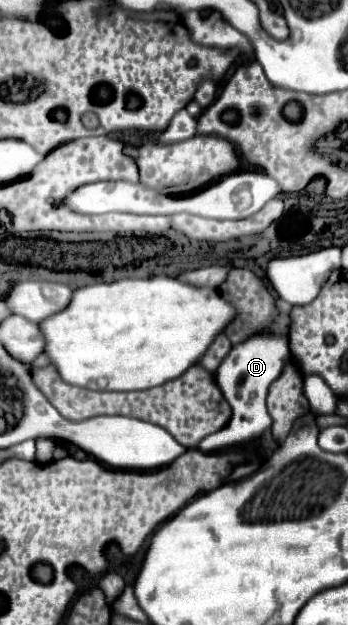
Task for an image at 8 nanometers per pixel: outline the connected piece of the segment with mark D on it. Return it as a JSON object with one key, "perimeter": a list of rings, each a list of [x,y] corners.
{"perimeter":[[[259,335],[257,339],[249,339],[249,343],[241,343],[241,347],[231,349],[231,353],[219,365],[215,379],[223,397],[233,409],[233,417],[229,421],[229,427],[225,427],[225,431],[207,435],[199,443],[201,451],[209,449],[207,453],[213,453],[213,451],[237,447],[239,443],[257,441],[271,427],[271,415],[267,413],[265,397],[269,385],[277,379],[277,375],[281,375],[285,359],[289,359],[289,347],[283,335]]]}

